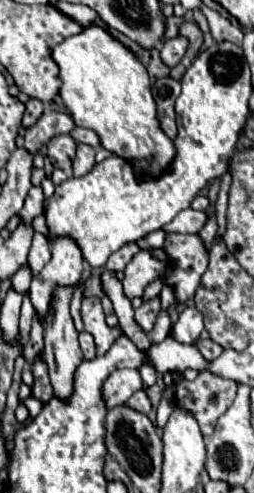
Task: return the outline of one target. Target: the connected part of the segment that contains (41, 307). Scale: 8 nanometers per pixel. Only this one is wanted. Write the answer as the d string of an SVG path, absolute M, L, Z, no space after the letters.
M60 235L52 241L52 259L50 263L32 279L30 299L40 317L46 315L52 289L56 285L74 285L78 283L84 271L84 257L76 241L68 235Z

